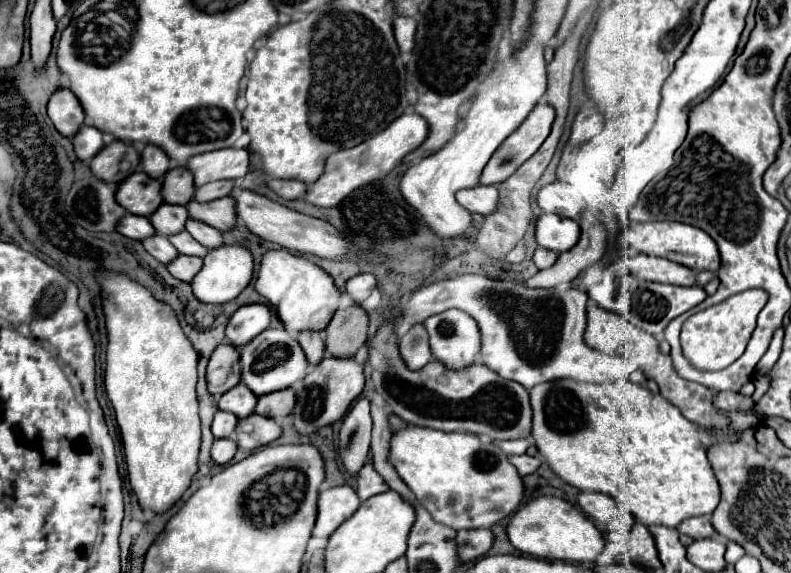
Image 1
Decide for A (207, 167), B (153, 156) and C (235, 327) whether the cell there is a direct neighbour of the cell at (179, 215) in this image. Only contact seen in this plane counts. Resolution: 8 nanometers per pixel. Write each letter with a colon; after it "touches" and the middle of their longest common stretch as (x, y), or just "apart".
A: apart
B: apart
C: apart

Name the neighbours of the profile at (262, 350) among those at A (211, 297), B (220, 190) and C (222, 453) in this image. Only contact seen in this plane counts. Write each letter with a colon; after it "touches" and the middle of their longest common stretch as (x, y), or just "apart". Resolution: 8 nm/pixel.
A: apart
B: apart
C: apart

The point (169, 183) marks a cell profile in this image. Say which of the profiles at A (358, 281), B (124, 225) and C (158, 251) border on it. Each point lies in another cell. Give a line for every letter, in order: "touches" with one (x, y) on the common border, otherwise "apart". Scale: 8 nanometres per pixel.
A: apart
B: apart
C: apart

